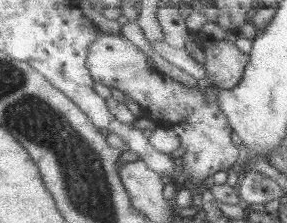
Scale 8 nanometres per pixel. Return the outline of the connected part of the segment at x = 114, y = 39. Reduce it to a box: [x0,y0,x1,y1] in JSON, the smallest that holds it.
[87,33,239,188]

